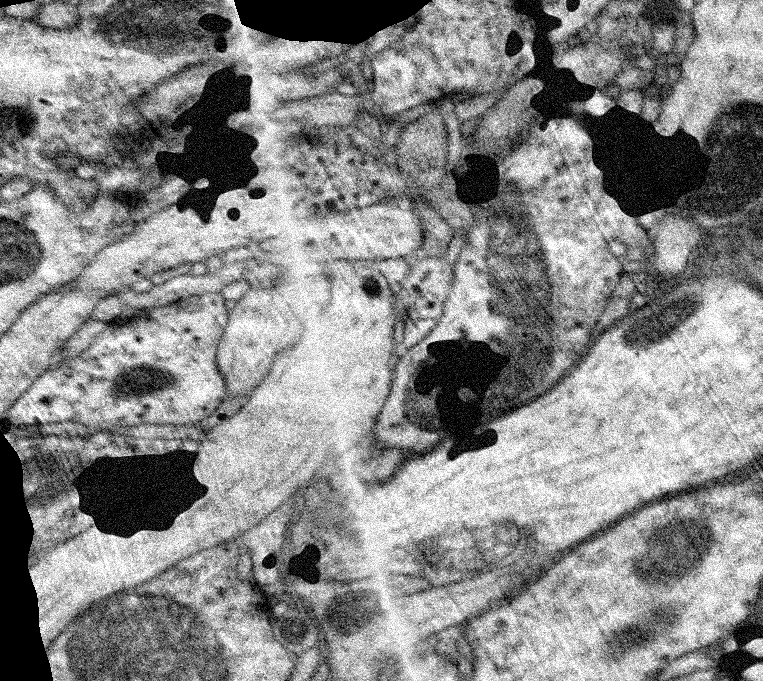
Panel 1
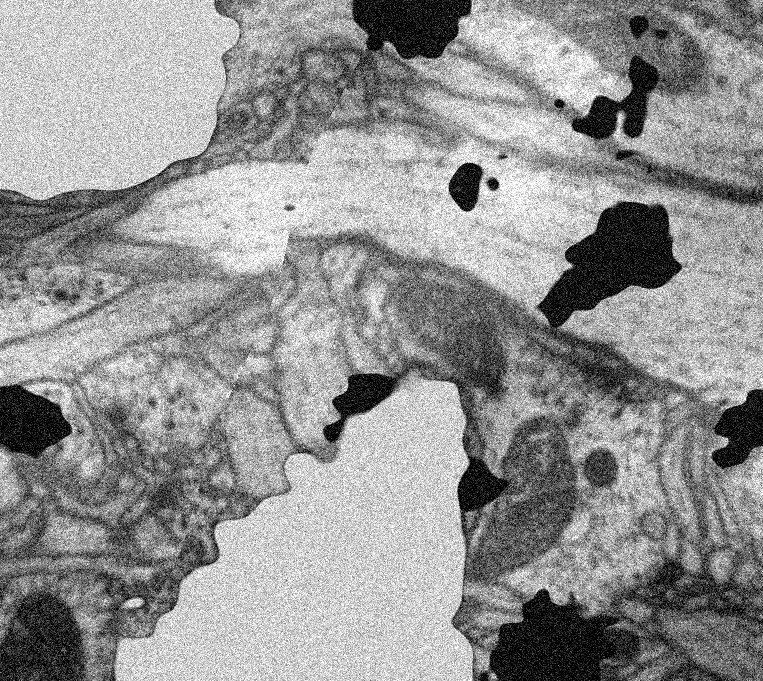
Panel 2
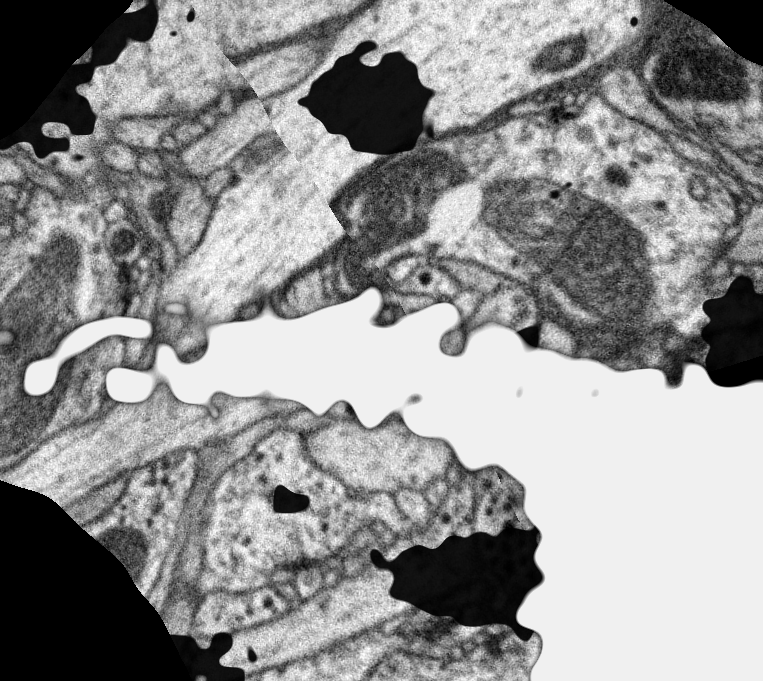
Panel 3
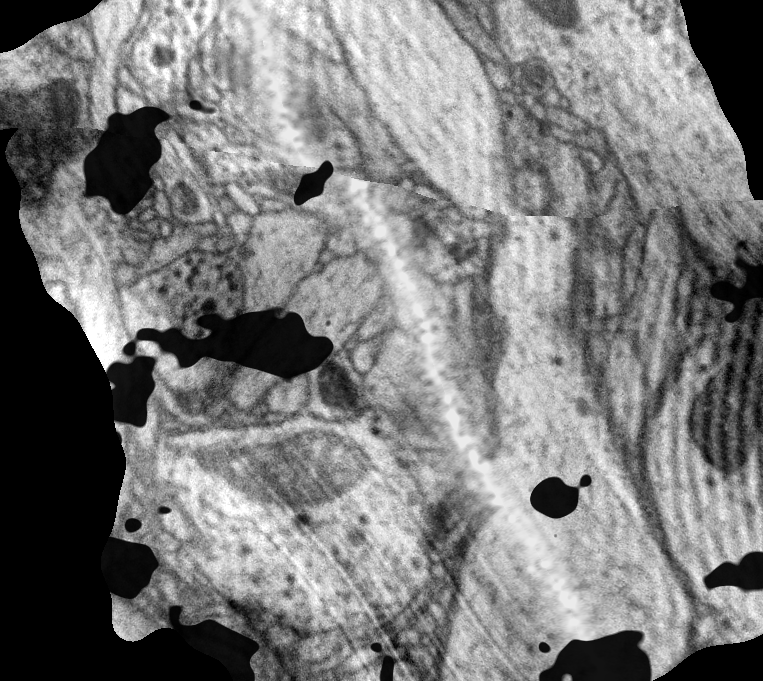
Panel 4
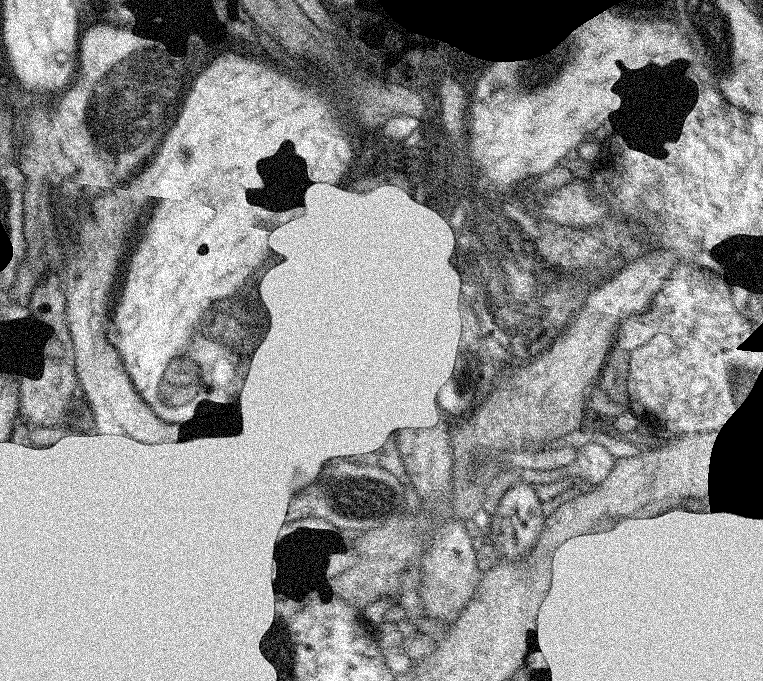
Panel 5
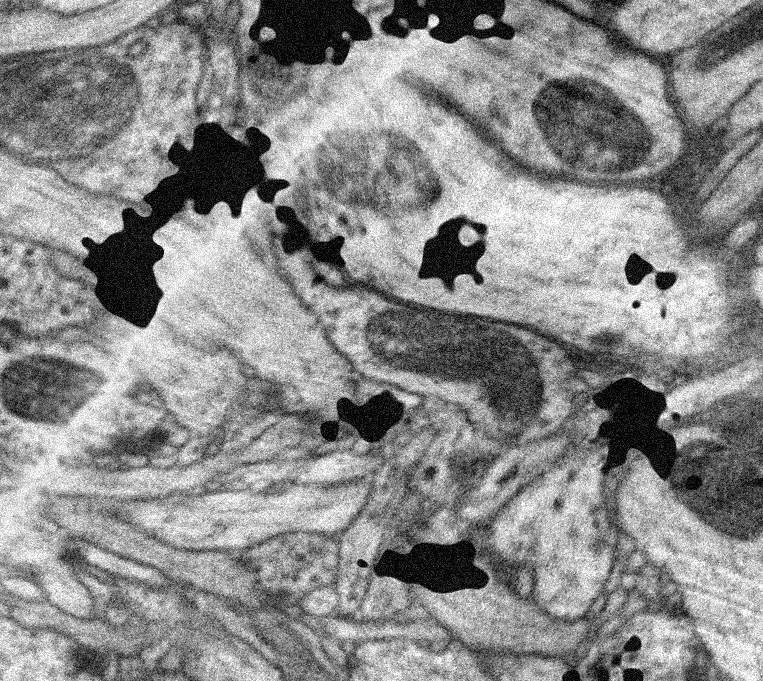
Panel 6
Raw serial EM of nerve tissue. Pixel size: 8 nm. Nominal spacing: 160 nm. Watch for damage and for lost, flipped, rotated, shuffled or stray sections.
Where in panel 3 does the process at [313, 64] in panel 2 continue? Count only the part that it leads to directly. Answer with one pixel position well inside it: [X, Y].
[117, 156]

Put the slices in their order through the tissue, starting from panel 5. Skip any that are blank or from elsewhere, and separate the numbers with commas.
5, 6, 1, 3, 2, 4

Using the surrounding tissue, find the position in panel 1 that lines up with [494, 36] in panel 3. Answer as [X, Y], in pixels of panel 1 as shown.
[671, 370]

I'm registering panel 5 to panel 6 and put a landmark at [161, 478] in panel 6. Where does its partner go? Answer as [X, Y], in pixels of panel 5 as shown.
[444, 594]

